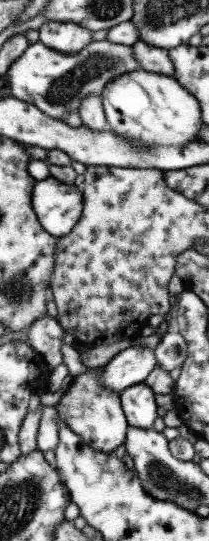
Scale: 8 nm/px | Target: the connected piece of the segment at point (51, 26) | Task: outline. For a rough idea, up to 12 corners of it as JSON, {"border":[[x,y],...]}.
{"border":[[44,23],[38,42],[73,54],[91,41],[76,23]]}

